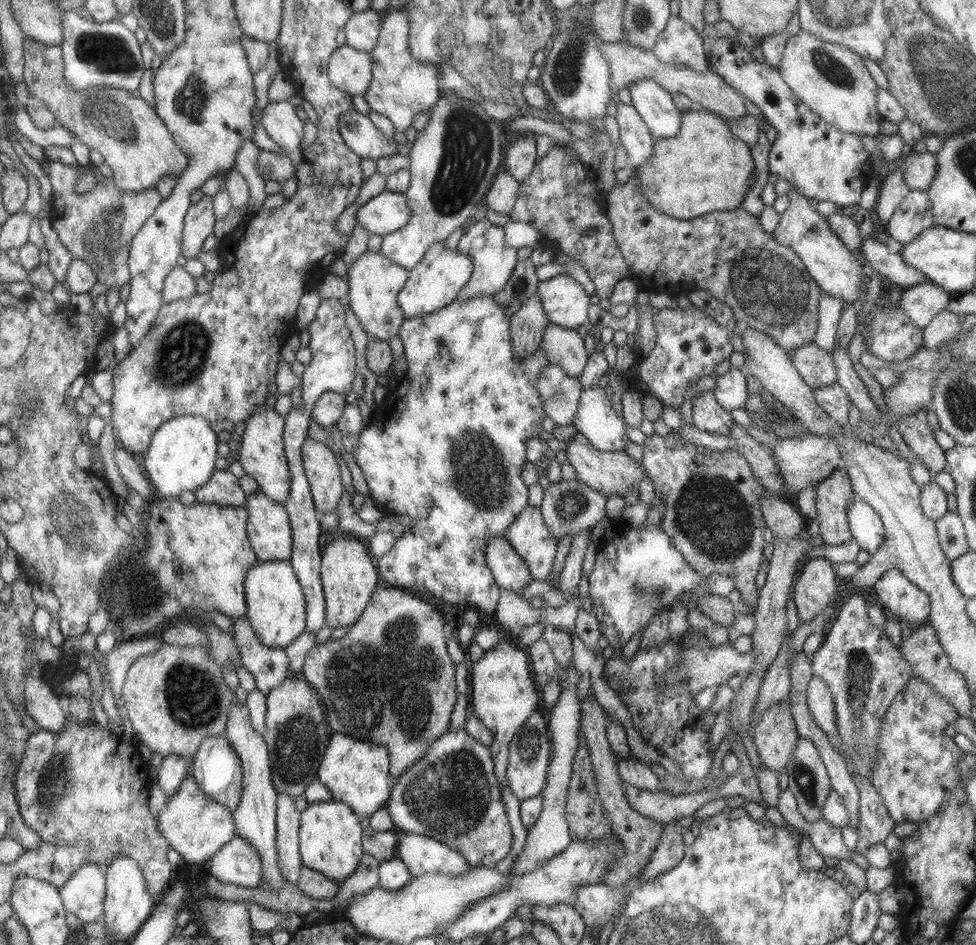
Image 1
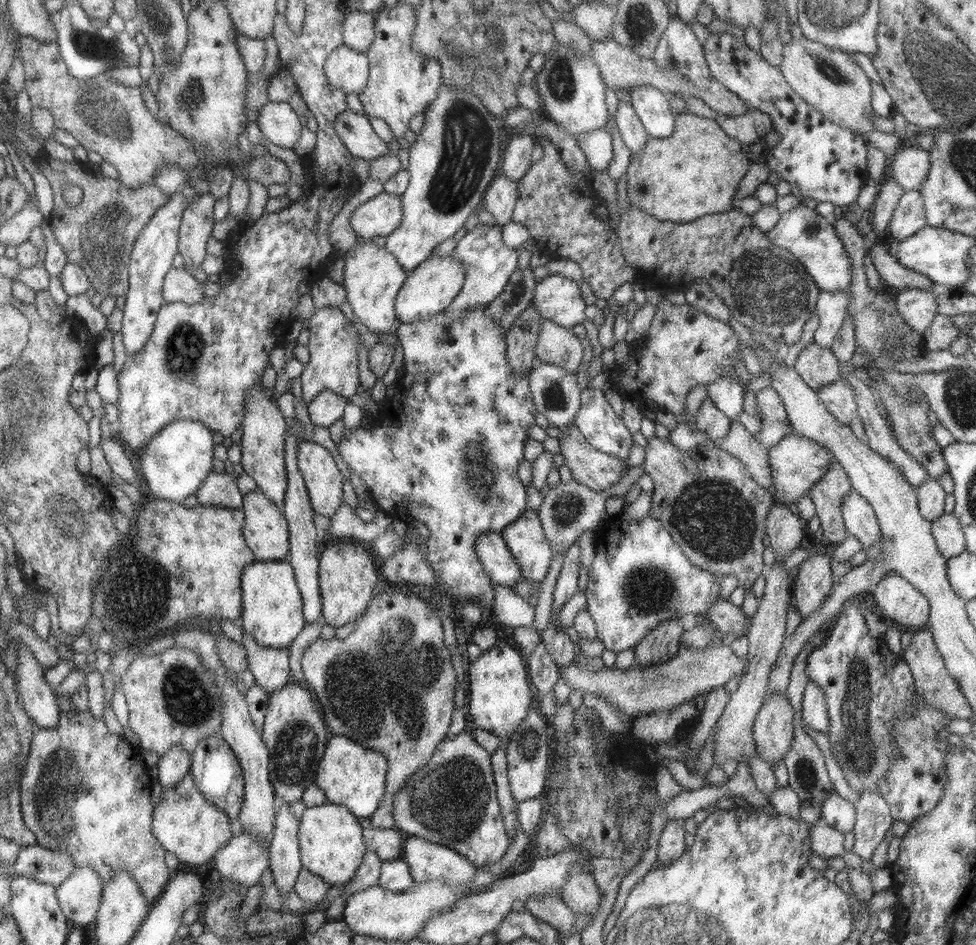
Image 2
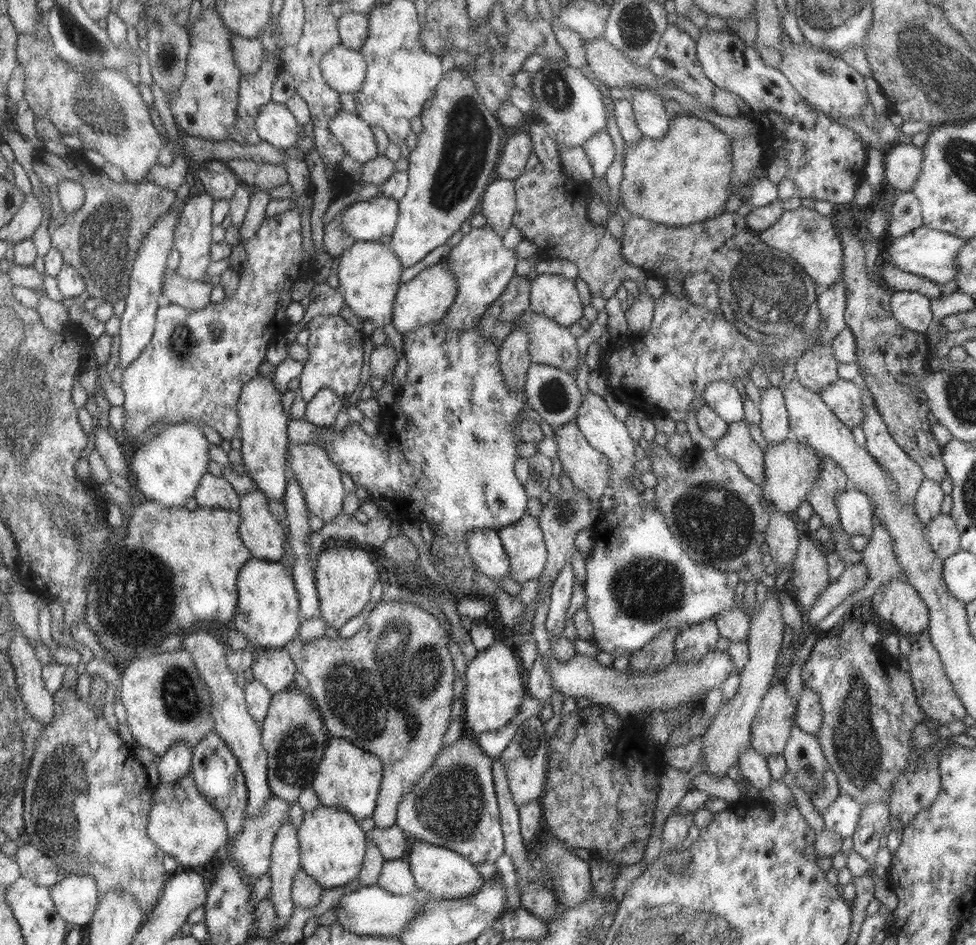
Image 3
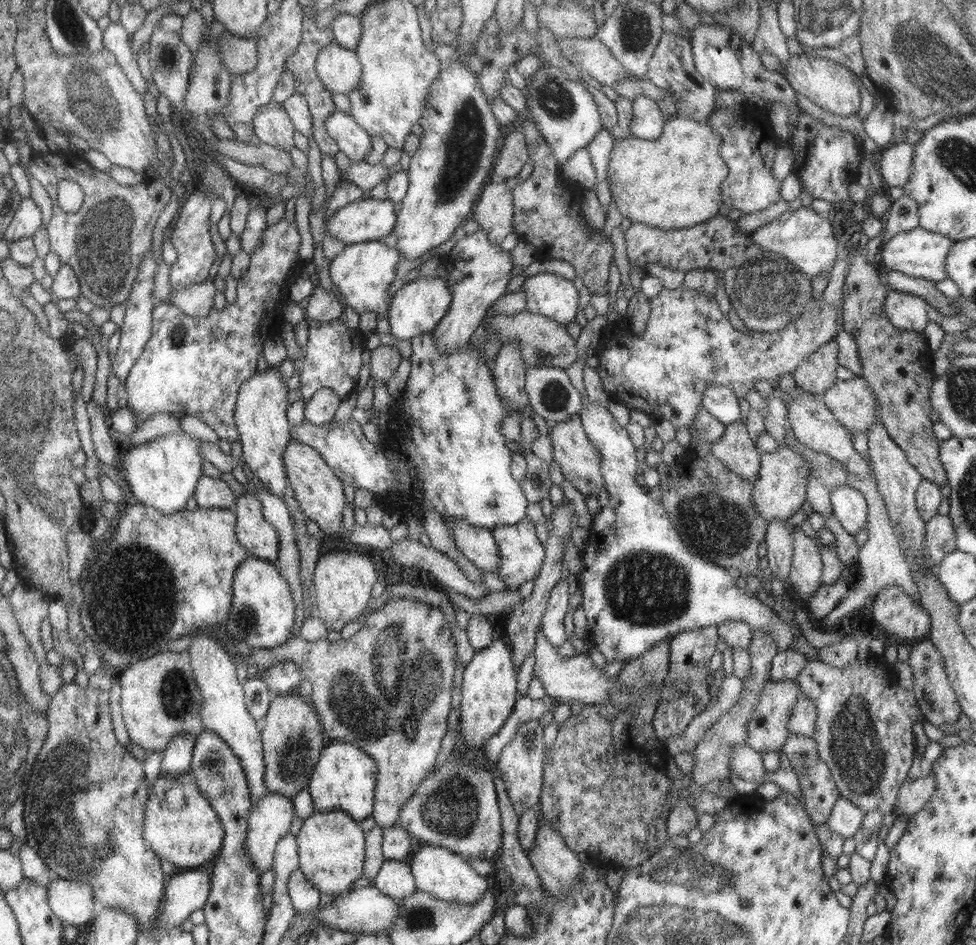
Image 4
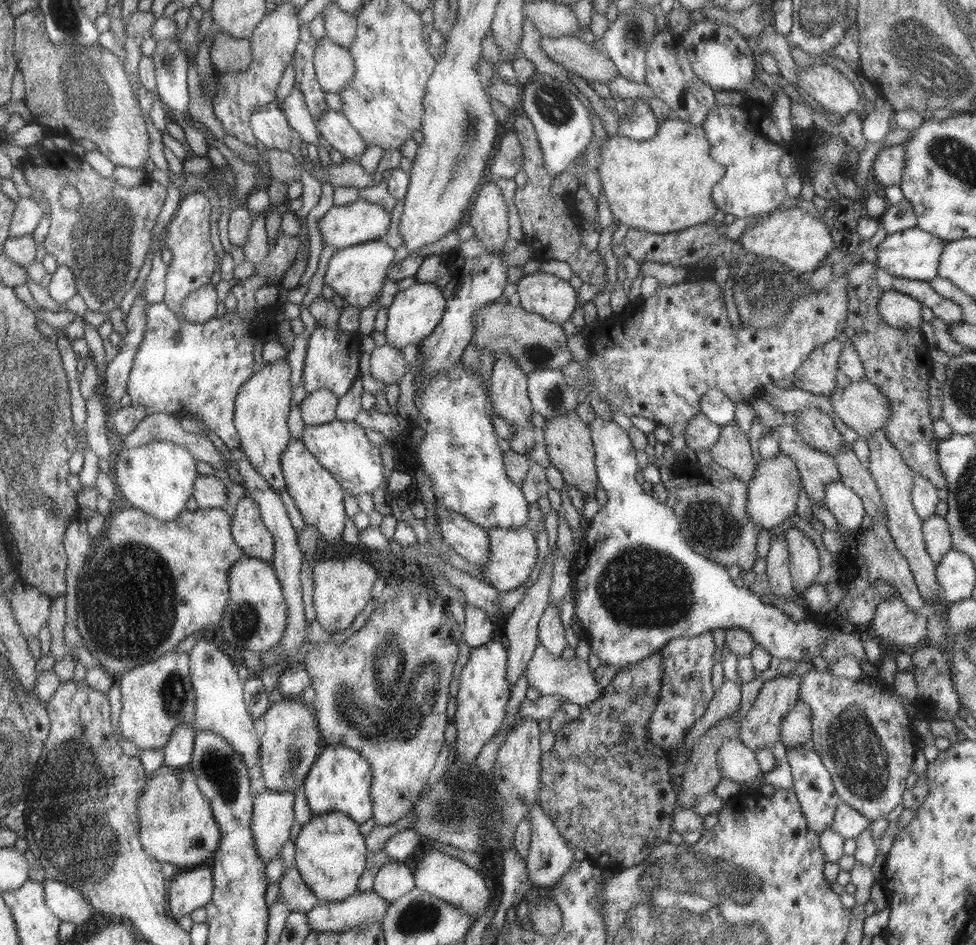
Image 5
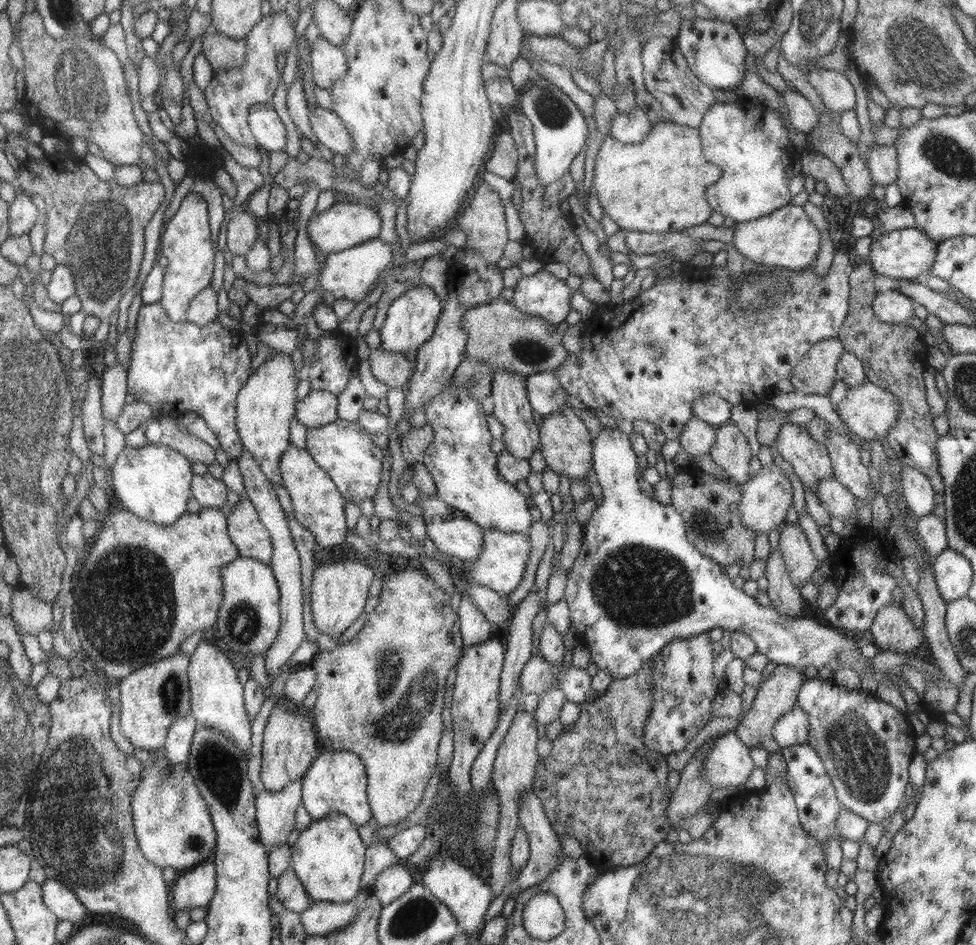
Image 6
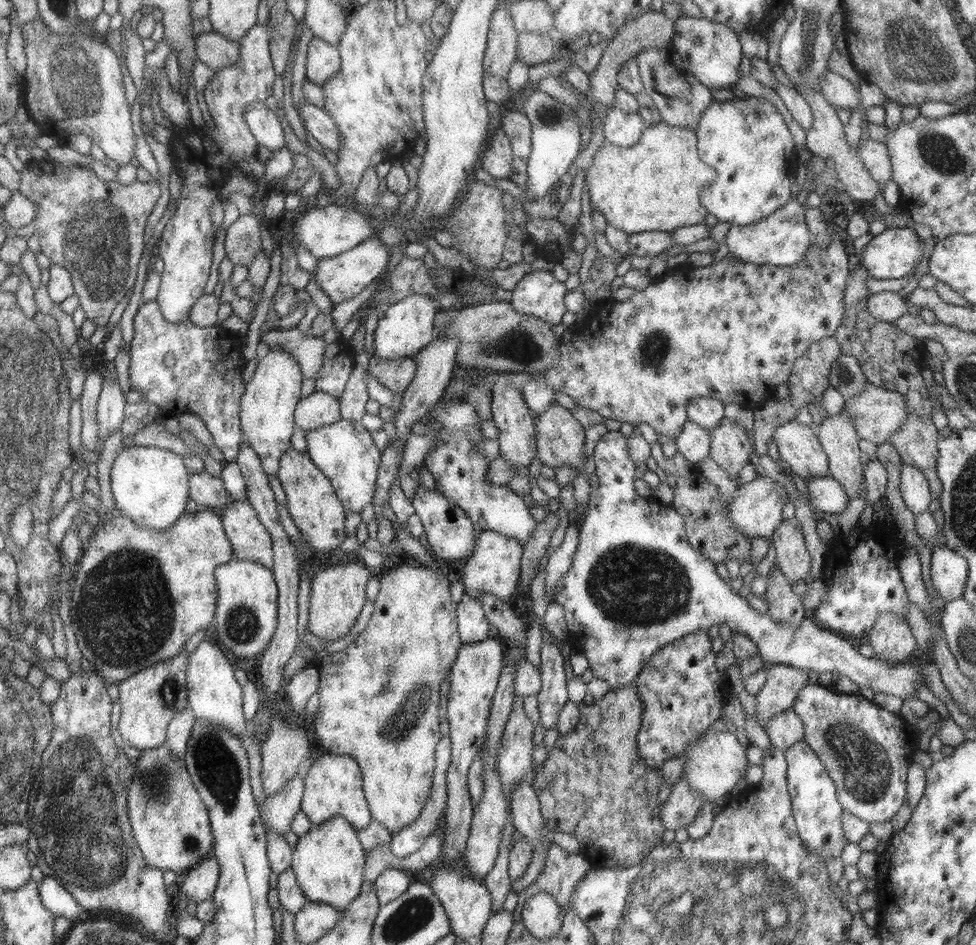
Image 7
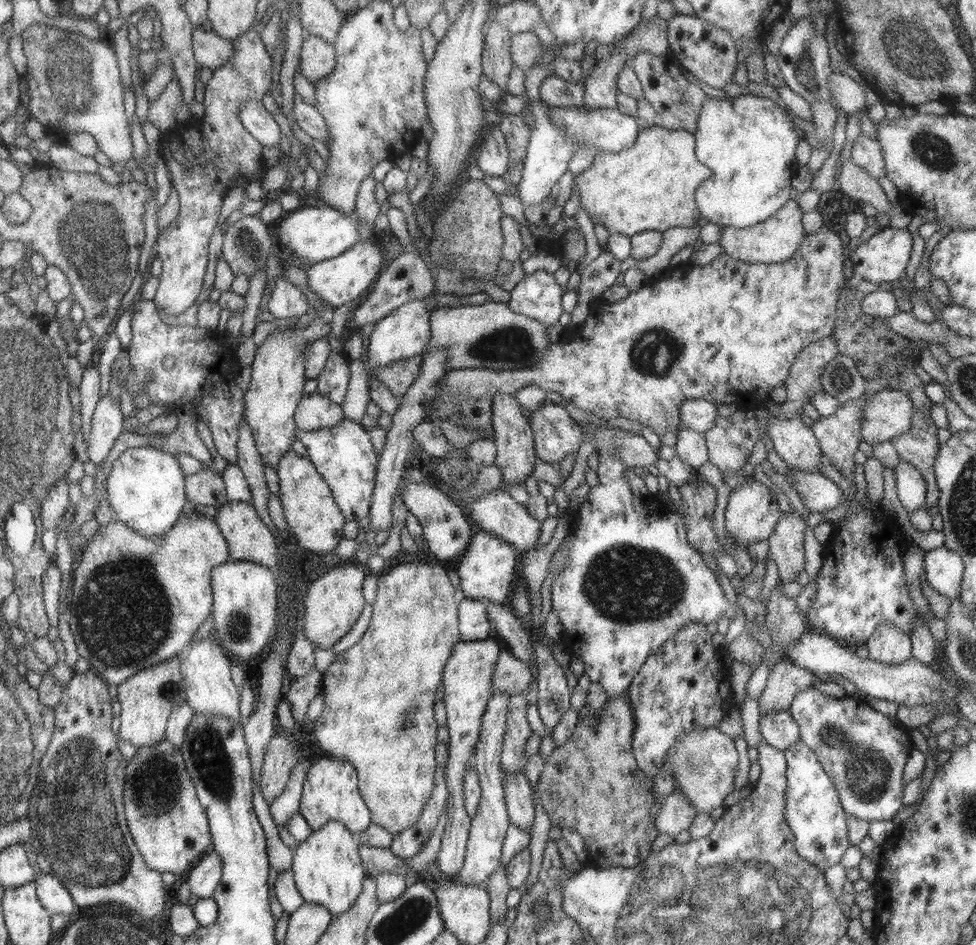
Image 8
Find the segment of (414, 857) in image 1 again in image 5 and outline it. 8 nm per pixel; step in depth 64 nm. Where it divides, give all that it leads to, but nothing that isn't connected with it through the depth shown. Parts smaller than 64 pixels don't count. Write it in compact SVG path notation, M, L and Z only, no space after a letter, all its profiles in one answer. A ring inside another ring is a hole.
M426 846L422 858L418 860L414 870L415 886L428 891L445 903L452 906L459 906L471 918L477 918L486 908L490 906L490 888L486 886L481 873L466 865L464 861L454 858L434 848Z

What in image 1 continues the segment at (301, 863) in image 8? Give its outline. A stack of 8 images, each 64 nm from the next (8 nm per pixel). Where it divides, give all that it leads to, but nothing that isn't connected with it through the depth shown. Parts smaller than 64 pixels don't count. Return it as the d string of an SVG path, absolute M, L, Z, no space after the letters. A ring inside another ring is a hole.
M337 800L309 804L301 812L299 847L303 866L322 873L328 880L342 882L360 864L362 850L362 824L351 806Z

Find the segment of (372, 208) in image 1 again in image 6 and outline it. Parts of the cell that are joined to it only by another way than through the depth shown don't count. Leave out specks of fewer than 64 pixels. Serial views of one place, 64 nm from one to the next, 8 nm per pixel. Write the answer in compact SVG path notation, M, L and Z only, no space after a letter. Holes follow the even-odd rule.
M362 201L352 203L334 203L322 213L314 214L306 223L306 232L318 256L351 249L360 243L379 236L382 226L379 211L366 207Z

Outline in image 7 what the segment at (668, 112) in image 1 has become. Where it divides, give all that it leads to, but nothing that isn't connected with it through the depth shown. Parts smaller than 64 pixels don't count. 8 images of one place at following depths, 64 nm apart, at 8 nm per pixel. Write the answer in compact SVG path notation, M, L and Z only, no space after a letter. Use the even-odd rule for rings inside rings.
M616 107L608 108L607 111L603 126L600 126L604 131L605 142L630 148L640 140L644 130L649 127L639 113L625 114Z

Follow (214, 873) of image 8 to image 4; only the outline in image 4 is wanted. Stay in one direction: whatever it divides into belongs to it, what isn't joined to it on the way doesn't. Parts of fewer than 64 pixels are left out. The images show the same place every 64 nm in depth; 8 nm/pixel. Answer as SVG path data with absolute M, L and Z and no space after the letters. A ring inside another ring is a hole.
M199 868L173 874L168 879L168 892L163 898L161 925L165 929L180 927L192 912L206 904L210 885L208 871Z

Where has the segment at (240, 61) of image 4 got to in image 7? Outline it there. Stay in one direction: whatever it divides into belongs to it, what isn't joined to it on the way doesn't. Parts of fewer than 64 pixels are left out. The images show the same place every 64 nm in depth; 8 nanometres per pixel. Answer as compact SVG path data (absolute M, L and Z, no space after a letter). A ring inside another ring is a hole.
M211 32L195 36L195 56L213 71L232 66L240 60L238 41L230 41L221 34Z

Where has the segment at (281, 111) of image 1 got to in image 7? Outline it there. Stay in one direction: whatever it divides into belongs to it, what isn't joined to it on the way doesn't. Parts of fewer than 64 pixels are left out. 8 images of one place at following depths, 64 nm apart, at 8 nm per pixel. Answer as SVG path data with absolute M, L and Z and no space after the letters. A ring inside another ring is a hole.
M248 103L244 114L244 121L257 143L276 151L284 146L284 132L282 126L272 110L264 104Z

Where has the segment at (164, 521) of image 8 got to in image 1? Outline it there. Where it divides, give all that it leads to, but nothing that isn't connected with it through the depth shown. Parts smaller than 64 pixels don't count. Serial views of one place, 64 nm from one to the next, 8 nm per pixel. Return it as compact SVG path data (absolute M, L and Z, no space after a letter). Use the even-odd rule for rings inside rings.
M181 416L172 418L159 426L151 438L147 453L140 457L146 468L155 493L161 499L178 498L182 492L194 492L211 481L216 460L216 431L202 416Z

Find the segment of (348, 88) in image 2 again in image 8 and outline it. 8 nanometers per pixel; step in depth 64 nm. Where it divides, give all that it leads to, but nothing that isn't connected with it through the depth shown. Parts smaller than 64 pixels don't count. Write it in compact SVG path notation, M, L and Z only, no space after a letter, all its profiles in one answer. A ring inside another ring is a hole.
M305 35L302 52L300 52L299 73L315 83L328 76L336 68L336 52L333 44Z

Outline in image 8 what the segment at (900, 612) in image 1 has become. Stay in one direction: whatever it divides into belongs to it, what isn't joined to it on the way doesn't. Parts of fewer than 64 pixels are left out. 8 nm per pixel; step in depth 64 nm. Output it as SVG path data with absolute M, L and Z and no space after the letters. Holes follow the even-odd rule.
M890 621L880 623L864 644L868 649L868 659L882 664L900 664L913 656L910 634L903 630L898 630Z

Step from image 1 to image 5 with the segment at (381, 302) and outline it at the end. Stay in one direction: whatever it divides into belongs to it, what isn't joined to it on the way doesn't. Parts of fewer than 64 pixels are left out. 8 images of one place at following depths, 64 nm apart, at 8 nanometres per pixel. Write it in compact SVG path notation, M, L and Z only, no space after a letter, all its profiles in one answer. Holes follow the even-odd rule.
M385 239L344 247L334 252L330 258L323 284L328 284L330 288L333 288L336 294L349 302L350 306L356 306L362 310L371 302L378 302L376 296L386 280L386 270L390 268L394 254L396 254L394 248L390 248Z

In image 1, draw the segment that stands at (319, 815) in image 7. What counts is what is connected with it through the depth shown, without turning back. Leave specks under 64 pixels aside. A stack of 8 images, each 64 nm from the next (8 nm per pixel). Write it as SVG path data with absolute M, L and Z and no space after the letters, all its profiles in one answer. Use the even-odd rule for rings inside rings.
M344 733L331 737L331 745L318 768L318 779L327 786L329 800L347 803L356 814L368 817L386 807L391 794L390 754L387 746L354 739Z

